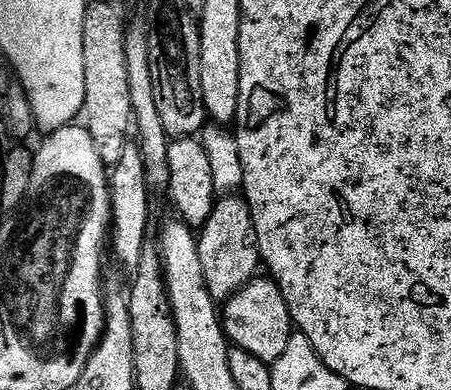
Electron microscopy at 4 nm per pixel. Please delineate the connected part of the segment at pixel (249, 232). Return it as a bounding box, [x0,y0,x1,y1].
[197,193,261,304]

